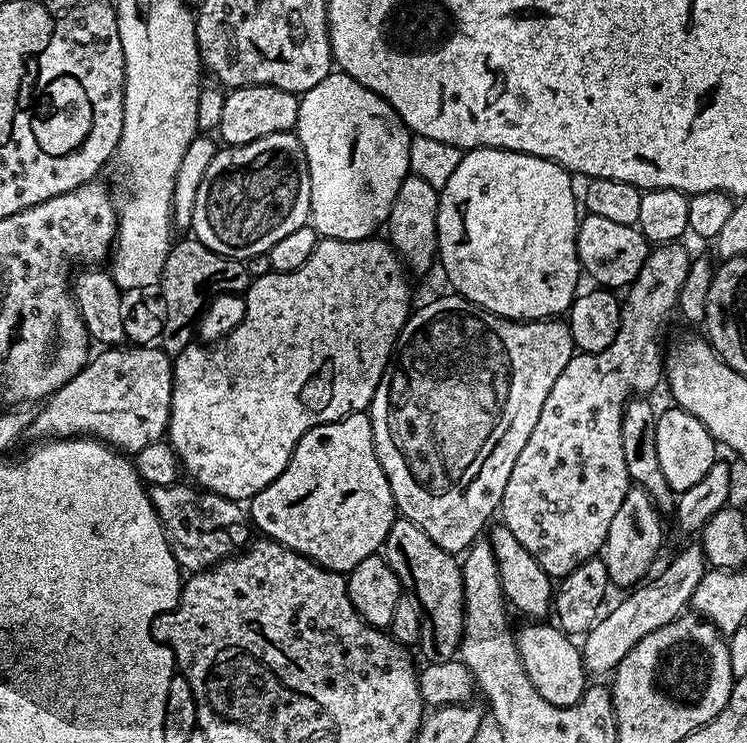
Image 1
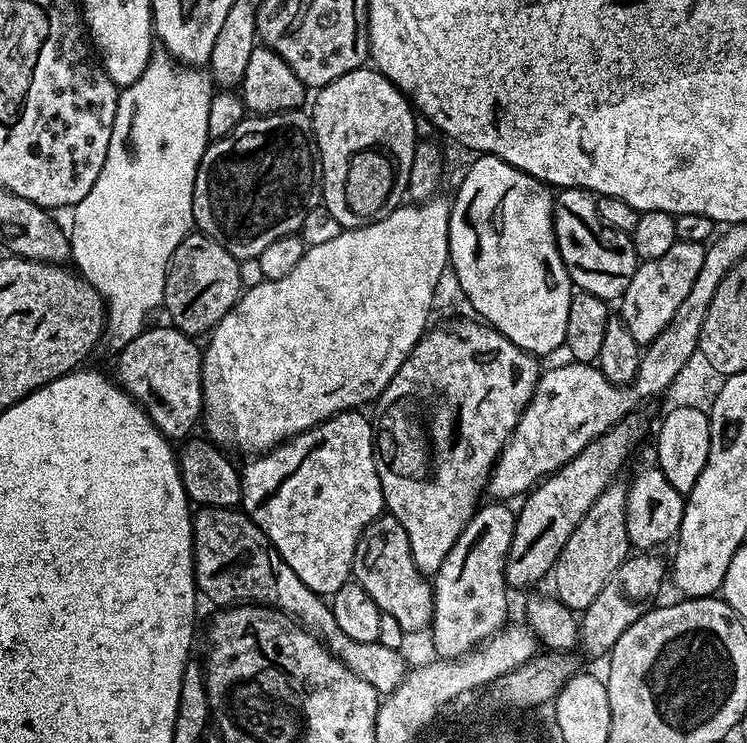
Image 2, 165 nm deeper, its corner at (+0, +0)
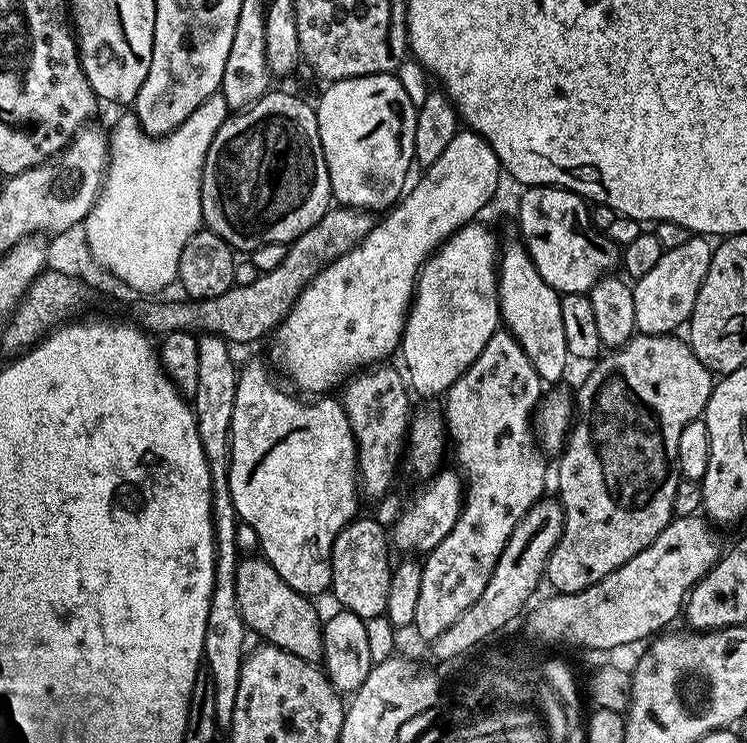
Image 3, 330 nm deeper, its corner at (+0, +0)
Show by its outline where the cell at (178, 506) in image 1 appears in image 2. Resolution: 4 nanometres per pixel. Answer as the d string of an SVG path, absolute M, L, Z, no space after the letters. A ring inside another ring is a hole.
M200 508L192 517L192 569L196 571L196 586L204 596L216 606L239 606L255 604L271 606L278 612L296 621L301 628L317 636L362 682L370 682L374 690L381 694L393 692L402 682L406 671L404 652L399 648L382 646L374 642L354 642L342 634L334 614L325 597L310 590L286 566L278 550L262 534L258 525L235 508Z

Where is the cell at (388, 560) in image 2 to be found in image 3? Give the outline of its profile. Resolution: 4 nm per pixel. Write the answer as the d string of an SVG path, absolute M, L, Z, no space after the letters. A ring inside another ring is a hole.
M357 518L346 525L339 534L332 547L332 586L331 595L336 595L336 600L341 609L353 612L362 617L366 622L375 616L386 613L386 598L390 598L390 578L394 567L394 560L388 557L390 553L390 532L383 528L376 520L363 520Z

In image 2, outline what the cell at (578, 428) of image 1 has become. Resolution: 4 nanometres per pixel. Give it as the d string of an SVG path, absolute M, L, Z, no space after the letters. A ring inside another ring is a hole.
M677 240L674 246L670 246L670 250L666 250L666 254L662 254L662 258L643 261L637 267L618 307L624 325L630 330L630 334L634 334L641 346L651 344L654 338L658 338L658 334L662 334L662 330L666 330L670 318L674 318L678 306L686 299L686 294L690 294L690 286L694 286L698 270L702 270L705 251L705 245L698 242Z

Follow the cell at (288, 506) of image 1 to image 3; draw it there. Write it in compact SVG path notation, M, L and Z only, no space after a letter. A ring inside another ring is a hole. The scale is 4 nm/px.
M252 360L248 365L241 367L237 375L237 394L234 395L234 407L232 421L229 424L231 432L231 448L229 450L229 490L230 498L236 507L236 515L243 523L254 526L254 534L258 534L258 542L260 543L259 551L262 553L263 559L270 562L270 566L274 566L274 570L282 578L282 582L286 582L286 586L290 586L294 590L298 590L298 594L309 598L317 598L323 592L327 593L332 586L332 547L336 541L336 535L350 523L357 519L358 512L356 507L362 501L361 493L358 491L358 469L356 467L356 441L352 438L352 427L348 424L348 419L344 413L343 407L339 403L336 404L332 398L320 398L317 404L307 404L299 395L291 396L288 392L283 392L276 385L274 377L268 373L269 365L263 364L260 360Z

